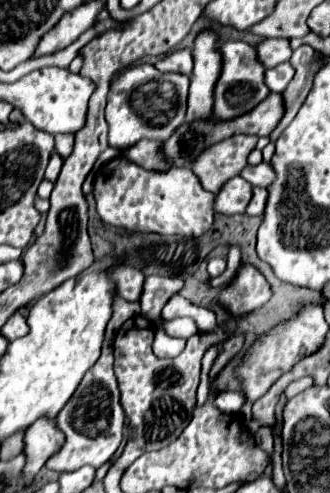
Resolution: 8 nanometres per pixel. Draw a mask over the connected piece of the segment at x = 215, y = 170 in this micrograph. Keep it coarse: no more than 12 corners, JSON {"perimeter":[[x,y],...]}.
{"perimeter":[[236,134],[202,152],[192,170],[218,194],[242,172],[256,136]]}

